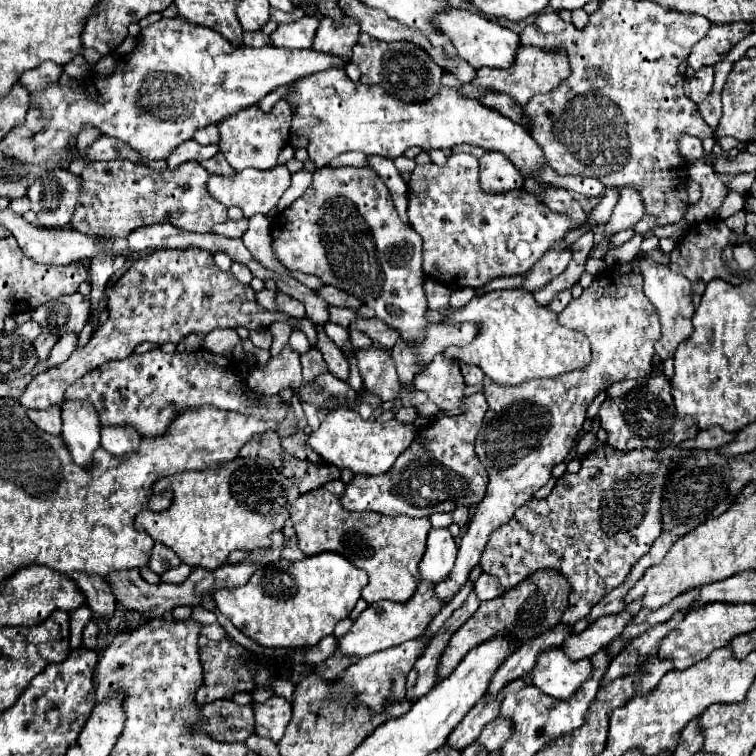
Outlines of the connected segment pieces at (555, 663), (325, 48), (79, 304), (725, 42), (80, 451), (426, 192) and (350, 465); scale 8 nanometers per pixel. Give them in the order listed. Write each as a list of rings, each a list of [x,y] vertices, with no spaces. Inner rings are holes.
[[[554,647],[538,657],[536,667],[532,669],[532,683],[546,695],[568,701],[574,691],[578,691],[582,683],[592,677],[592,671],[590,659],[570,663],[570,659],[562,655],[562,649]]]
[[[322,17],[314,43],[312,43],[312,49],[320,51],[320,53],[336,55],[344,61],[346,59],[350,61],[350,51],[352,51],[354,43],[358,41],[358,33],[360,33],[358,23],[354,23],[354,19],[352,19],[352,27],[350,27],[350,25],[334,23],[328,17]]]
[[[80,293],[60,297],[30,311],[30,319],[42,327],[42,333],[54,333],[58,337],[82,331],[86,315],[90,315],[90,299]]]
[[[730,23],[726,27],[712,25],[710,31],[698,45],[692,49],[688,57],[688,65],[692,69],[700,69],[700,65],[716,65],[740,39],[752,33],[750,23]]]
[[[62,403],[62,439],[80,467],[92,463],[94,451],[100,447],[98,415],[90,403]]]
[[[470,153],[450,155],[446,165],[416,165],[408,181],[408,219],[412,229],[424,239],[424,275],[450,289],[478,289],[496,277],[526,273],[570,231],[570,215],[552,211],[524,187],[506,193],[484,191],[478,179],[478,159]]]
[[[338,407],[326,413],[326,419],[322,421],[322,425],[316,431],[312,431],[312,435],[308,437],[308,445],[328,465],[334,465],[338,469],[350,469],[354,473],[376,475],[376,473],[388,471],[394,465],[396,457],[412,443],[414,435],[416,435],[414,425],[406,425],[396,419],[382,425],[378,421],[362,419],[352,409]]]

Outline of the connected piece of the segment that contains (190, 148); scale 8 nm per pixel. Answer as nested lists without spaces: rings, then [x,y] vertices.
[[[190,139],[190,143],[182,143],[182,147],[178,147],[178,151],[174,151],[174,155],[170,155],[168,169],[176,169],[178,165],[186,163],[186,161],[202,161],[202,159],[210,159],[218,153],[218,147],[208,145],[202,147],[200,143],[196,143],[194,139]]]

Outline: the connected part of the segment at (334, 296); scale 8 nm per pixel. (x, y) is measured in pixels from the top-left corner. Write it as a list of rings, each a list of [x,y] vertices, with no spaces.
[[[324,285],[324,287],[316,289],[316,295],[318,295],[318,297],[322,297],[328,305],[348,307],[348,309],[356,309],[356,307],[360,307],[358,299],[354,299],[352,295],[346,295],[344,291],[338,291],[338,289],[330,287],[330,285]]]

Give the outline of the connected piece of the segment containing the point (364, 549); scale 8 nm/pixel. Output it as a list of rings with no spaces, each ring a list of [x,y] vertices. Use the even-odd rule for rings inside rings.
[[[324,487],[302,493],[290,507],[290,521],[298,537],[298,547],[306,555],[332,551],[368,573],[370,581],[362,589],[366,603],[380,599],[406,601],[418,585],[418,563],[426,551],[426,535],[432,529],[428,517],[380,515],[376,511],[346,511],[340,497]]]

